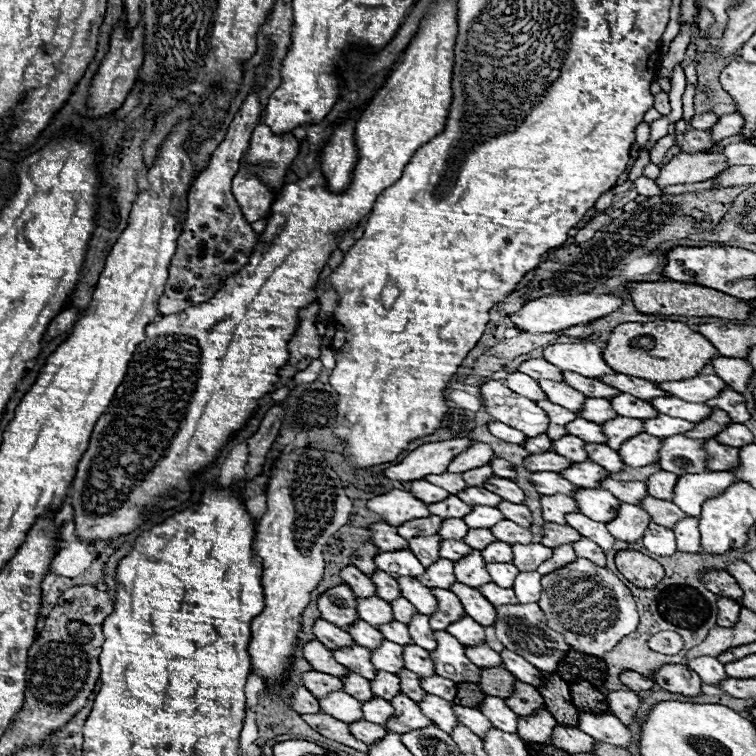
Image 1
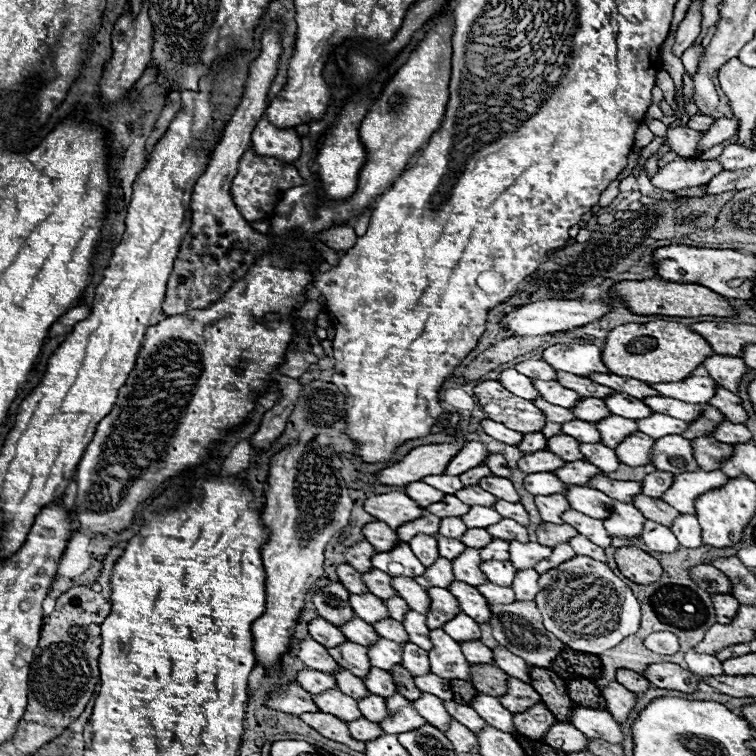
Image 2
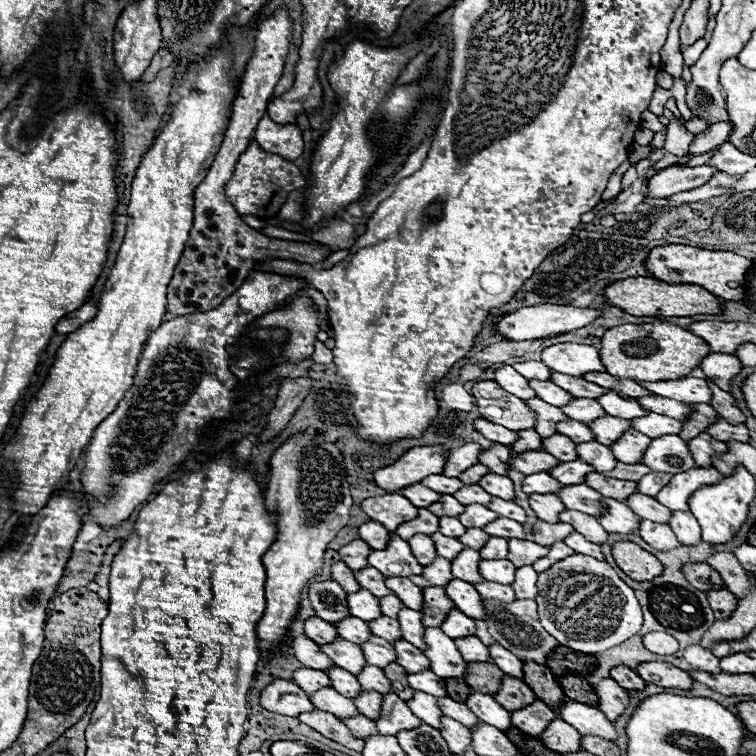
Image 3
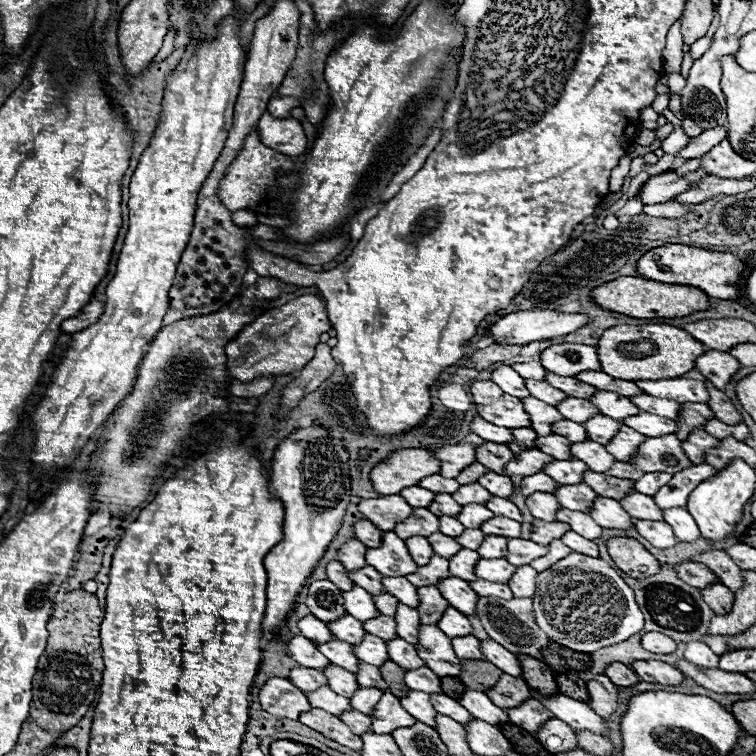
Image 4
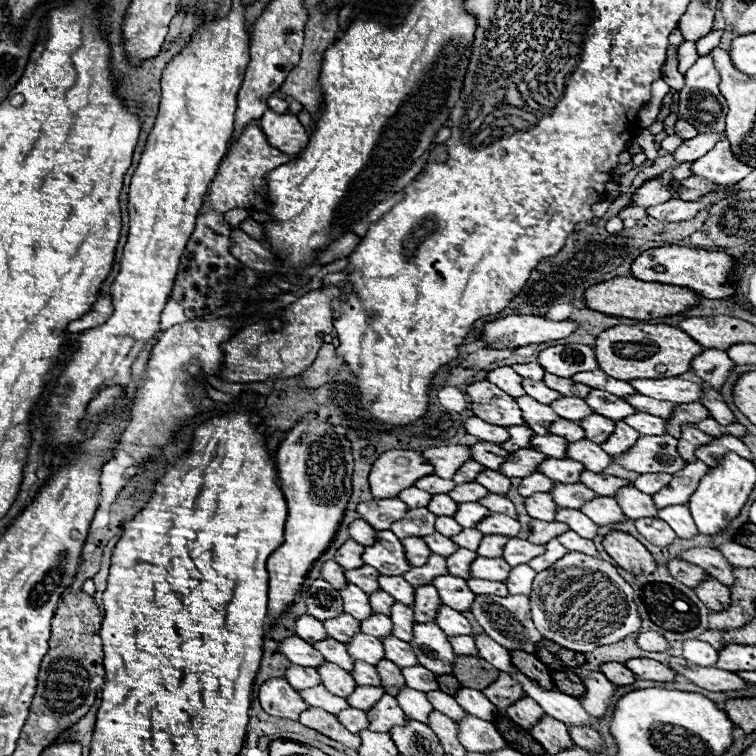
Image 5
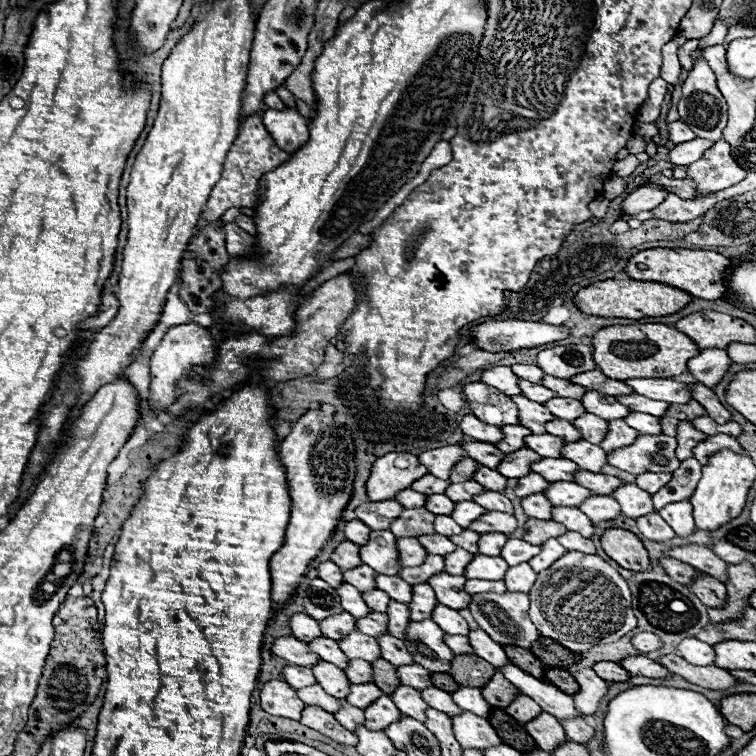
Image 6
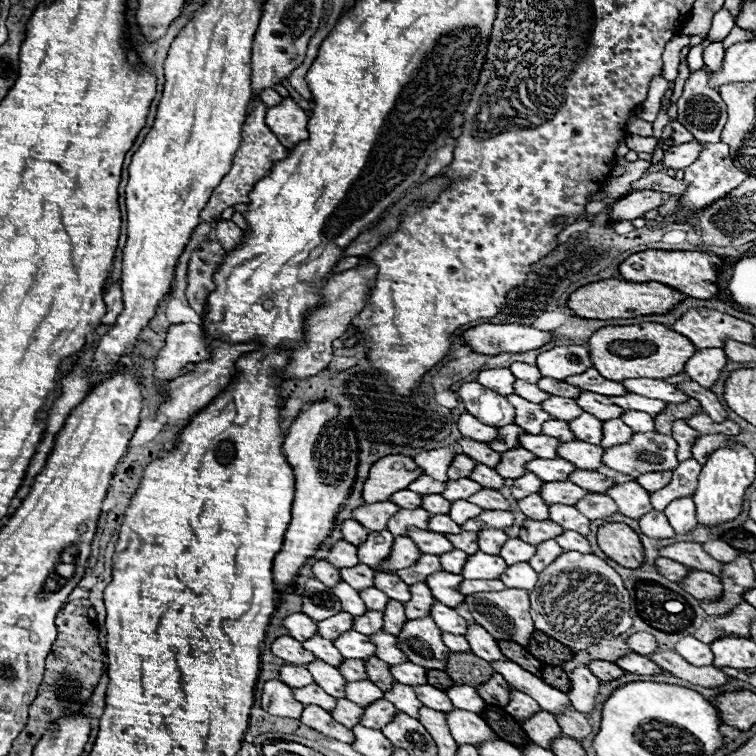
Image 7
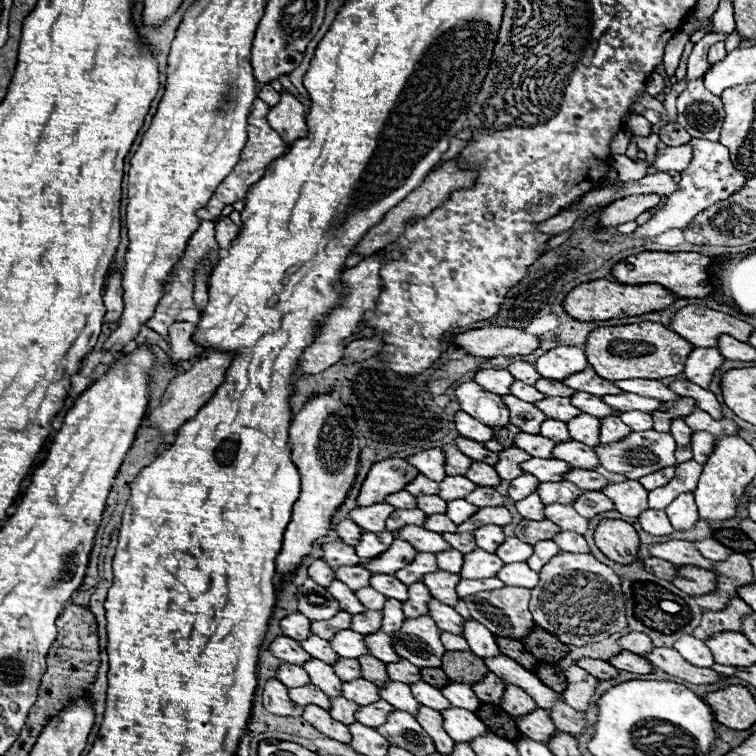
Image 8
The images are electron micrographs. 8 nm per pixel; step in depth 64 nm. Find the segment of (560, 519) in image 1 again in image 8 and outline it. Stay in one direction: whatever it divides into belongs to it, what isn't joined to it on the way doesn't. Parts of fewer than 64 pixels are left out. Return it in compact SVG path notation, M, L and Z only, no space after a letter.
M532 492L528 498L516 502L516 510L522 514L522 518L526 520L544 520L544 504L540 502L538 494Z

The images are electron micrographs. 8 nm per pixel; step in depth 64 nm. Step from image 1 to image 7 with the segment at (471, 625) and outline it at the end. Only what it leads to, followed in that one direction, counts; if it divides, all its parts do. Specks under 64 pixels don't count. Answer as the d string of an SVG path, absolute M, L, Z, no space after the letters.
M434 602L430 616L434 618L434 622L438 624L438 628L442 632L450 632L450 634L458 634L458 636L466 634L466 626L468 624L454 608L444 606L442 602Z

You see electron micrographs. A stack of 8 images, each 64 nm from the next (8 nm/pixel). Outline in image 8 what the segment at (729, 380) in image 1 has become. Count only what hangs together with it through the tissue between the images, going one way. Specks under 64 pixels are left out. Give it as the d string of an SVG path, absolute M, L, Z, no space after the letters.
M694 348L686 360L684 376L686 376L686 380L690 380L702 388L708 388L714 370L722 362L724 362L724 358L720 356L718 348Z

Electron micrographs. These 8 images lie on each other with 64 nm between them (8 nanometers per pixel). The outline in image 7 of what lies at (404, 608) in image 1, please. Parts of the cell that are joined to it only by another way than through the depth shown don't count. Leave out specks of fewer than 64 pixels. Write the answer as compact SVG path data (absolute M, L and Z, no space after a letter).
M376 588L362 590L362 592L360 592L360 598L362 598L364 604L368 606L368 610L380 610L380 612L384 612L384 606L386 606L388 600L390 600L386 594L380 594L380 590L376 590Z

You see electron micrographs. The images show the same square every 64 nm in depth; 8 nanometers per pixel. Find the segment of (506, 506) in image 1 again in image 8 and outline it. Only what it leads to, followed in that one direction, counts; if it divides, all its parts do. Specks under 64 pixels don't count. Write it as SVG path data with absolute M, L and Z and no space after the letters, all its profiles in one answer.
M478 486L474 492L470 492L466 500L472 502L474 506L500 506L500 504L504 504L504 498L494 488L484 488L484 486Z

